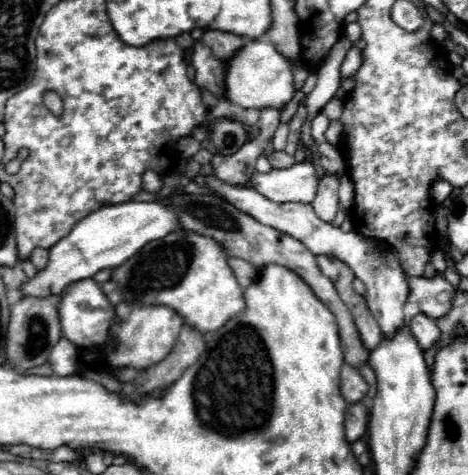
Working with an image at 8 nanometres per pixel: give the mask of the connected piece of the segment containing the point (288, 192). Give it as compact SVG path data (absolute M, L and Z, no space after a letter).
M299 162L291 168L271 170L267 174L255 172L251 178L257 192L273 202L301 202L311 204L317 194L317 170L313 162Z

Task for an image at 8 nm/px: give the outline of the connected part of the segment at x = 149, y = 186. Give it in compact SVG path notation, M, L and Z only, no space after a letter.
M151 170L145 172L145 176L143 176L143 188L147 192L157 192L161 188L161 176L155 174L155 172L151 172Z

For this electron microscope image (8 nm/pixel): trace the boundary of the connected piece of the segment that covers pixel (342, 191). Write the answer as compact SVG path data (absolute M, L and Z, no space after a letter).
M343 175L340 179L339 187L340 207L344 210L350 210L354 204L354 187L348 175Z

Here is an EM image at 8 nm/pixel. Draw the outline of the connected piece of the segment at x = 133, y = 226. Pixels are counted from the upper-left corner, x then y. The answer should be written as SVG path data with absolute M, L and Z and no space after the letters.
M129 200L129 202L123 202L123 204L101 206L97 212L91 212L89 216L79 220L65 238L61 238L53 248L49 248L49 264L45 266L45 270L39 270L35 274L35 278L25 282L21 292L23 292L23 296L61 294L73 282L91 278L103 268L121 266L125 260L129 260L133 254L137 254L147 242L165 238L167 234L171 234L171 232L175 232L179 228L181 228L181 222L179 222L179 216L177 216L177 208L167 204L167 202L155 202L155 200L153 202L135 202L135 200Z

